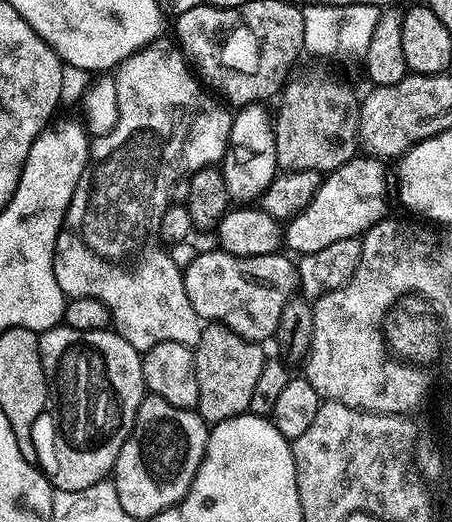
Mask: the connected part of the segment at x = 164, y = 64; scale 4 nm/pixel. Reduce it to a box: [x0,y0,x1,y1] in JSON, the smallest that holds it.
[55,46,233,353]

